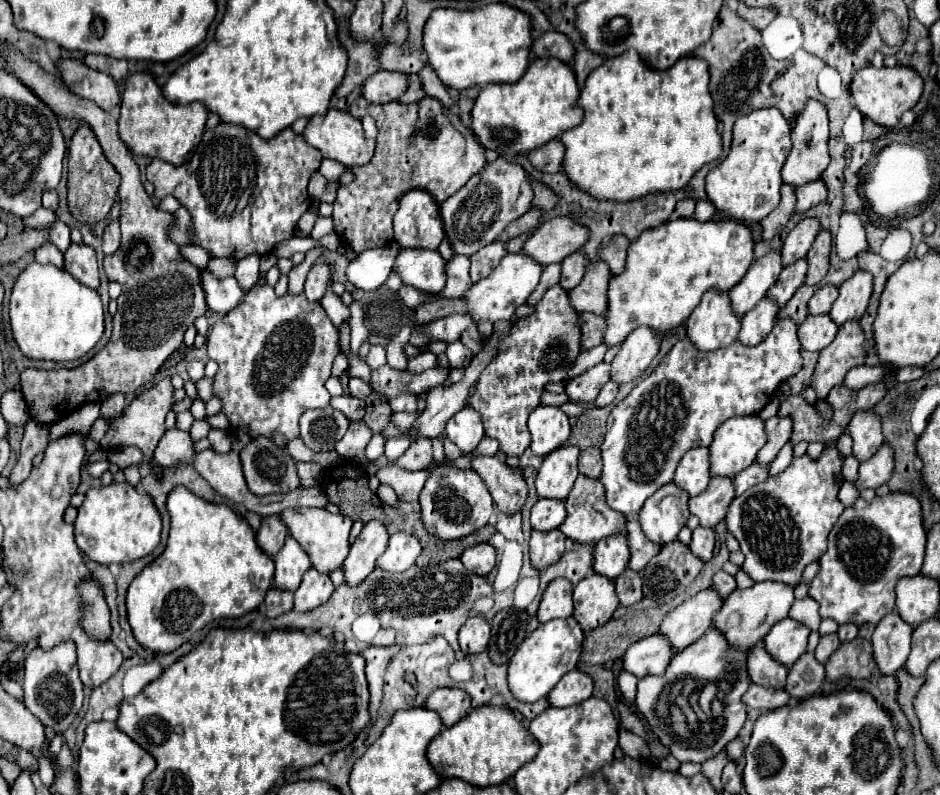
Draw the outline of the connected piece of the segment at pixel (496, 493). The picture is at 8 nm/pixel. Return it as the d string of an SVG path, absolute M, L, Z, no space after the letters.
M480 456L472 462L472 468L484 478L496 508L516 512L524 506L528 494L526 482L518 468L508 468L496 456Z

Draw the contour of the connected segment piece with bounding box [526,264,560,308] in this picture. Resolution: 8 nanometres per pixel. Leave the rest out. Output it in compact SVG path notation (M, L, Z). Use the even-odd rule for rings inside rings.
M550 264L550 266L546 266L544 272L542 272L542 278L540 278L540 284L538 284L536 290L532 292L532 296L528 296L528 302L526 302L526 304L528 304L530 308L536 306L536 304L540 302L540 296L544 296L544 292L546 292L548 288L556 286L558 280L560 280L560 264Z

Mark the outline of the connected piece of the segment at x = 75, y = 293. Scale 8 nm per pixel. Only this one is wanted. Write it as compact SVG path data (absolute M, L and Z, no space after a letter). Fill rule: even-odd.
M32 262L22 270L12 288L8 318L20 352L32 360L78 360L88 354L104 334L104 314L98 292L52 264Z

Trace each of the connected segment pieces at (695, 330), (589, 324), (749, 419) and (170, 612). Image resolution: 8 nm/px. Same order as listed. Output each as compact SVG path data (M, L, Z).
M706 292L686 322L686 334L702 352L732 344L740 330L740 318L732 312L726 292Z
M582 312L582 316L580 316L580 334L582 334L580 348L582 350L590 350L590 348L598 346L602 342L604 330L606 330L604 316Z
M740 416L726 420L716 430L710 450L710 474L734 478L756 460L756 452L766 444L764 420L760 416Z
M176 486L170 494L168 494L168 502L166 502L166 508L168 508L168 514L170 514L170 536L168 536L168 544L164 548L164 552L152 562L148 564L130 584L128 588L128 596L126 596L126 610L128 610L128 624L132 628L132 634L136 638L138 644L142 644L144 648L152 650L152 652L174 652L176 648L180 648L184 642L188 642L192 638L194 632L202 630L208 622L216 620L216 618L238 618L238 616L244 616L252 610L256 610L262 602L264 602L264 596L268 592L268 588L272 586L272 578L274 578L274 560L270 556L266 556L258 544L256 544L256 538L254 538L254 530L246 524L246 520L242 520L232 508L224 506L224 504L212 504L212 502L206 502L206 500L200 500L198 496L192 496L192 492L188 492L186 488L180 488Z

